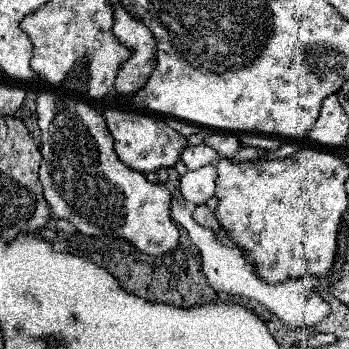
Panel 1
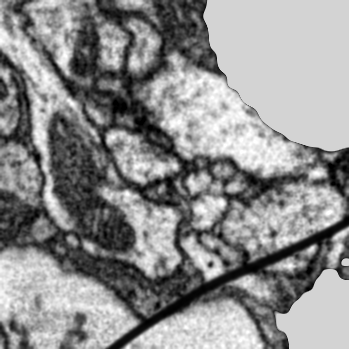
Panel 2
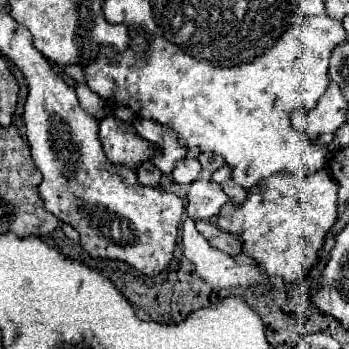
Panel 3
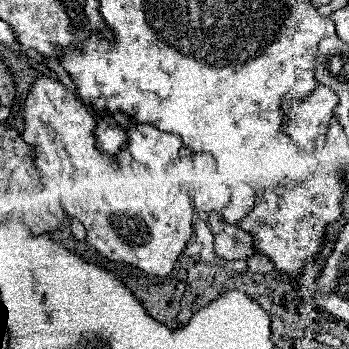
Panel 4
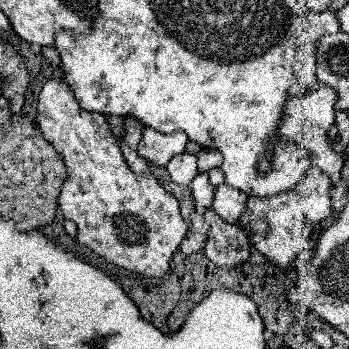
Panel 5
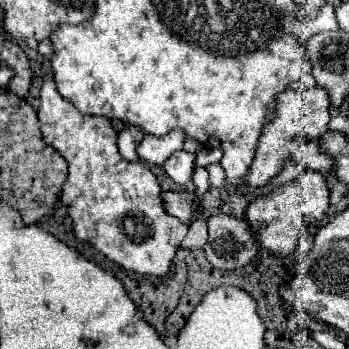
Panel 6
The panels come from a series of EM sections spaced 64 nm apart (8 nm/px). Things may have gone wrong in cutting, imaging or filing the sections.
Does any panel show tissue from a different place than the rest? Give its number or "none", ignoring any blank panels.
none

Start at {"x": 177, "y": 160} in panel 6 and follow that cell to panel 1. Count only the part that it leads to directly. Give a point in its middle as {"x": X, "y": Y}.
{"x": 197, "y": 157}

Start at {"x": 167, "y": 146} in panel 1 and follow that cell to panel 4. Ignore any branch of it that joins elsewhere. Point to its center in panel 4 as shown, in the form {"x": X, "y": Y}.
{"x": 111, "y": 135}

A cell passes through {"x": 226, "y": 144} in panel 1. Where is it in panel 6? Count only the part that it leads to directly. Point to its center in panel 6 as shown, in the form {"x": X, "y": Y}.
{"x": 206, "y": 156}

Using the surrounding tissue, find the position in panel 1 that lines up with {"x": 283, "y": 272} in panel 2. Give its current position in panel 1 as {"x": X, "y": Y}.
{"x": 294, "y": 269}

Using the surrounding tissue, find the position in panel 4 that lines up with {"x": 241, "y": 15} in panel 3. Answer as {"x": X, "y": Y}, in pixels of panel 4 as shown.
{"x": 234, "y": 16}

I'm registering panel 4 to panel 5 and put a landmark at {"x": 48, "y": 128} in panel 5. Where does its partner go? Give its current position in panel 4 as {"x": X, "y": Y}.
{"x": 41, "y": 129}

